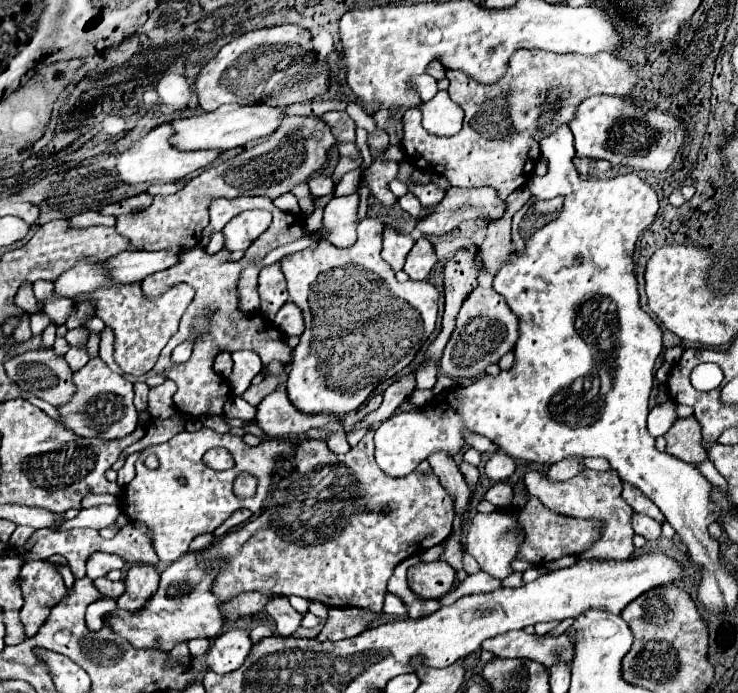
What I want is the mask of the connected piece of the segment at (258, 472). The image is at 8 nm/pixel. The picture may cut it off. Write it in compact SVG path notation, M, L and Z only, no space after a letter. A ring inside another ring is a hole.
M207 427L193 433L177 433L171 441L155 445L151 449L151 453L155 453L161 461L161 467L157 471L149 471L143 465L143 457L137 459L137 475L123 489L123 499L119 499L119 505L133 523L147 523L151 527L151 533L155 537L155 553L161 561L173 563L187 553L195 537L213 533L235 511L249 509L251 513L259 513L271 489L273 467L281 457L293 453L295 441L299 439L265 439L259 447L249 447L237 435L219 435ZM213 447L225 447L233 455L235 467L229 471L215 471L207 467L203 463L203 455ZM239 473L251 473L257 477L257 493L253 497L239 499L233 493L233 481ZM177 477L185 477L187 485L179 485Z

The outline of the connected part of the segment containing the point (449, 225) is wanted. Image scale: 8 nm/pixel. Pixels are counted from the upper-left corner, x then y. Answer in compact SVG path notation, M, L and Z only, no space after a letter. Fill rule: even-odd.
M449 189L441 205L421 221L421 235L445 235L457 229L463 221L487 217L501 219L507 205L495 197L493 189Z

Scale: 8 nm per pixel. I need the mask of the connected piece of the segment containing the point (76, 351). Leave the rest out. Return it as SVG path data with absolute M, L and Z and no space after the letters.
M71 347L69 353L65 355L65 361L67 361L71 373L77 373L79 369L83 369L83 367L87 365L87 361L89 361L89 359L87 359L87 353L85 353L85 347L83 347L83 349Z

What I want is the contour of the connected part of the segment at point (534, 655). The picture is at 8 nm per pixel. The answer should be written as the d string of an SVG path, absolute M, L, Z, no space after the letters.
M511 631L483 641L481 649L503 659L531 659L541 663L547 671L551 671L555 661L565 661L567 665L571 665L575 657L575 641L571 641L567 633L559 637L547 637L547 641L539 641L537 635Z

